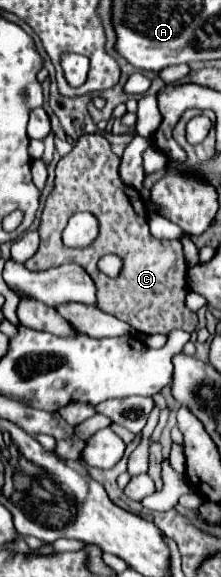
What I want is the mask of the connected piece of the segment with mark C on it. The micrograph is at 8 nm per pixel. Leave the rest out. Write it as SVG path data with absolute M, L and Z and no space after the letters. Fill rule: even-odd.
M83 133L79 137L73 151L69 155L61 157L61 161L55 167L55 189L51 191L51 195L45 201L45 209L43 209L41 225L39 225L41 243L39 243L37 253L25 263L25 267L31 271L43 271L43 269L51 269L51 267L73 261L73 263L81 265L91 275L91 279L95 281L97 307L101 311L115 315L117 319L129 323L131 327L135 327L139 333L145 333L145 335L153 335L153 333L165 333L167 335L173 329L183 329L187 333L193 333L197 329L197 313L189 311L189 307L185 305L185 295L189 289L187 289L187 261L183 257L181 243L175 239L173 241L161 241L149 233L147 207L145 207L139 191L131 189L129 185L125 185L121 181L117 169L119 169L119 157L111 151L111 145L103 135ZM75 211L91 211L99 219L101 233L91 247L69 249L61 243L61 231L67 225L67 219ZM107 253L113 253L113 255L121 257L121 261L123 261L123 267L121 267L117 277L109 277L97 267L97 261Z

